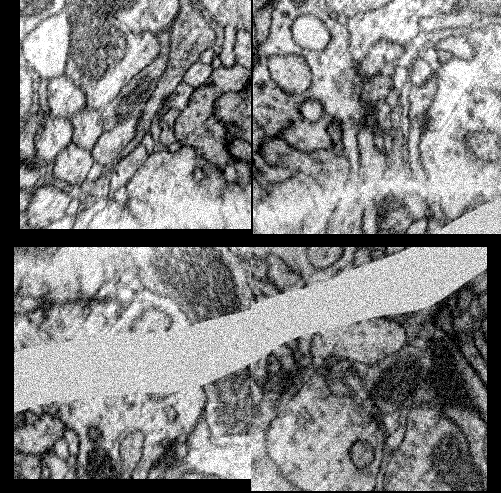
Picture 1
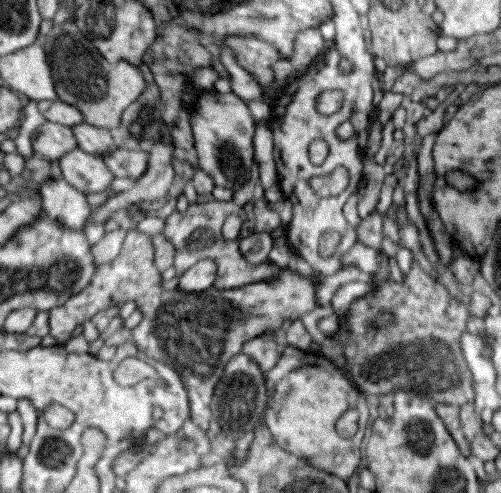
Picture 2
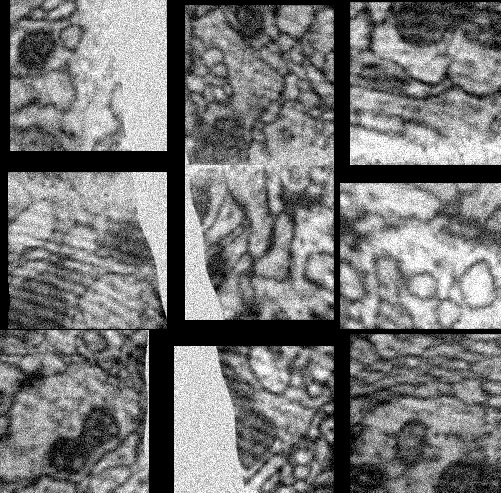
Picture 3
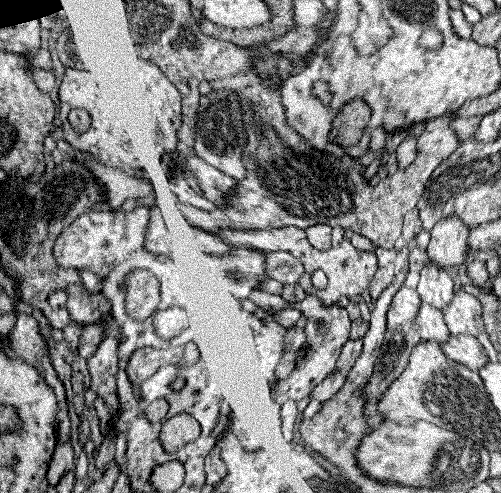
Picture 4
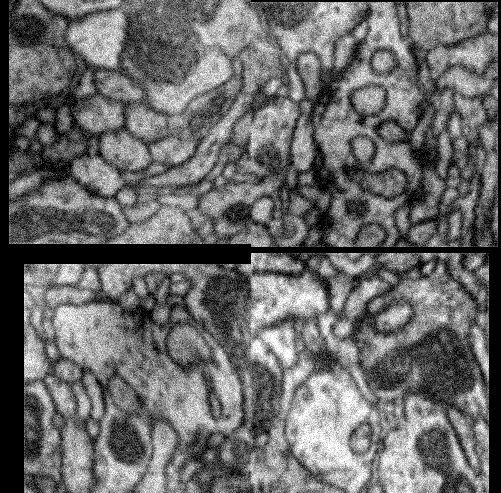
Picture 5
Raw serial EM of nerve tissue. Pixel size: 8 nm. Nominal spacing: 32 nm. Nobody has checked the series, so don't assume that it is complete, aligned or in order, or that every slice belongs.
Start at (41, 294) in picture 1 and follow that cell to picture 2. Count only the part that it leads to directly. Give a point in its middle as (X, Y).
(40, 323)

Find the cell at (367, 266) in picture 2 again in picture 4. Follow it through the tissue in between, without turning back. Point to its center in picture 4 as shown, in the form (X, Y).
(83, 308)

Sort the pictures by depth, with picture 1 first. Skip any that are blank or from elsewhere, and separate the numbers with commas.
1, 4, 3, 5, 2

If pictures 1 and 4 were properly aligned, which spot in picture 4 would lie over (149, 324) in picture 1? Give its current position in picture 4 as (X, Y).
(350, 124)

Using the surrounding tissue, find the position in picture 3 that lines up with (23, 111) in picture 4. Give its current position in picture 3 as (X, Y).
(80, 395)

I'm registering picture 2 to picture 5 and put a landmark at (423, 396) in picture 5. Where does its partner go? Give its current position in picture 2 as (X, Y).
(412, 390)

